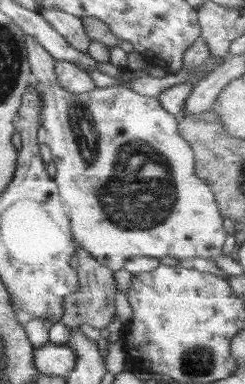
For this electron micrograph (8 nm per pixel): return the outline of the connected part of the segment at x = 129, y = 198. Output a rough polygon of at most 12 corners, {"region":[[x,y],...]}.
{"region":[[24,37],[78,245],[222,257],[180,118],[126,85],[72,93]]}

